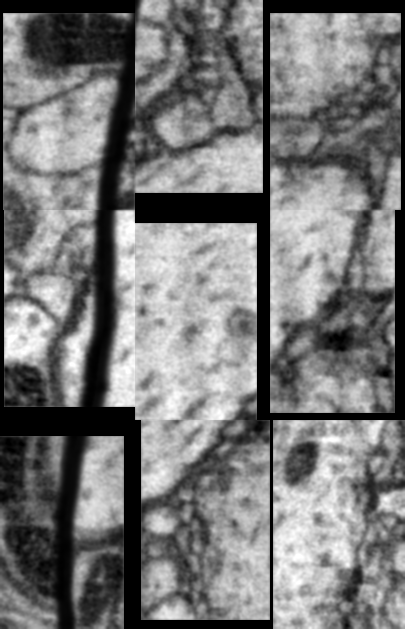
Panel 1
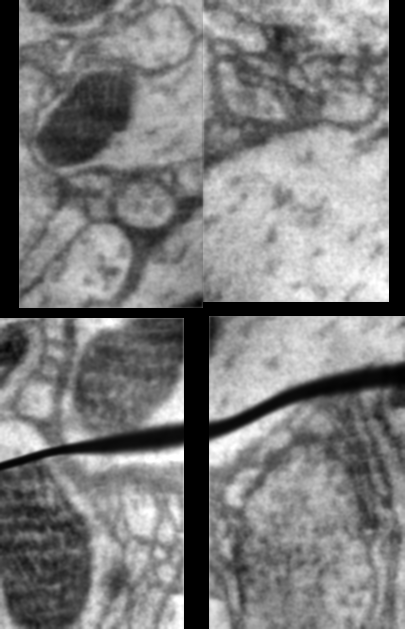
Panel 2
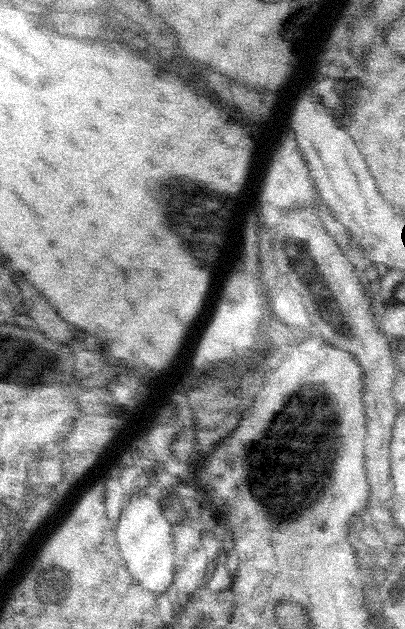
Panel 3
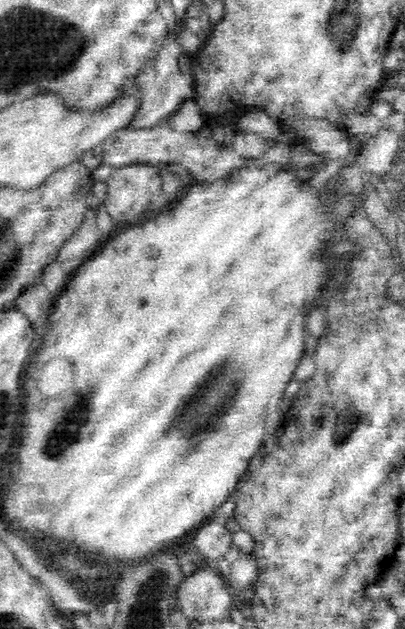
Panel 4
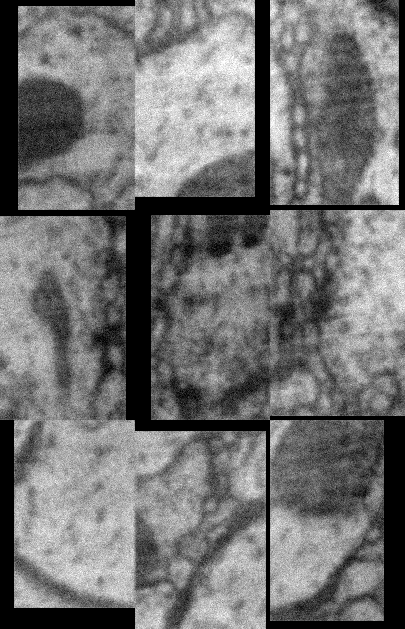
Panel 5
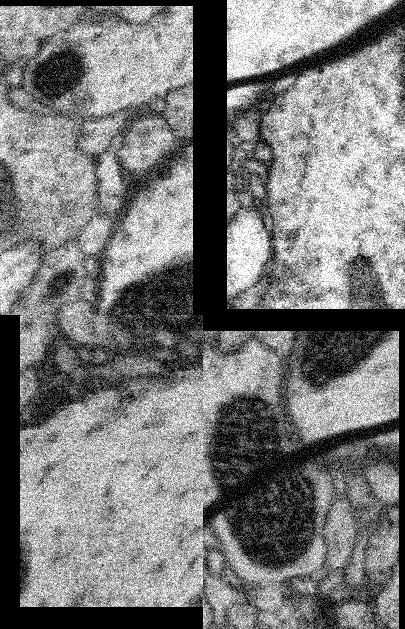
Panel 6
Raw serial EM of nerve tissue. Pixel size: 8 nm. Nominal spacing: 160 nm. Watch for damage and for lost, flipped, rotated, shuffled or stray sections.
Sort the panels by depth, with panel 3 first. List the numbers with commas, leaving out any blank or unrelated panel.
3, 2, 6, 1, 4, 5

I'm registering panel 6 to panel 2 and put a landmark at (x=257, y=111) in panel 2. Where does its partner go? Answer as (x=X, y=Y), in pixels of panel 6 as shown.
(x=116, y=338)

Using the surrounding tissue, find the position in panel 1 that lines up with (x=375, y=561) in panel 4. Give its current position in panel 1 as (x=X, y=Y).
(x=341, y=573)

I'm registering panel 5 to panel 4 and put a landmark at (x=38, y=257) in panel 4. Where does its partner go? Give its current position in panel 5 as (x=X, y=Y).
(x=173, y=531)

